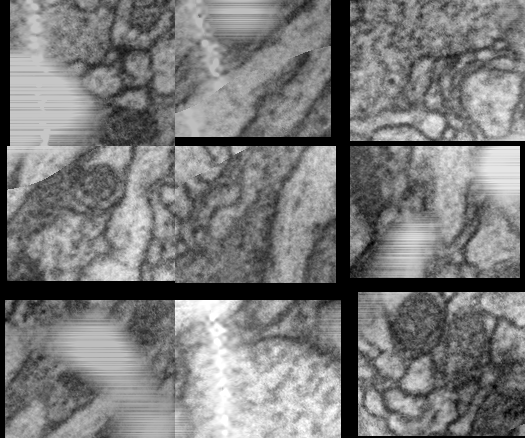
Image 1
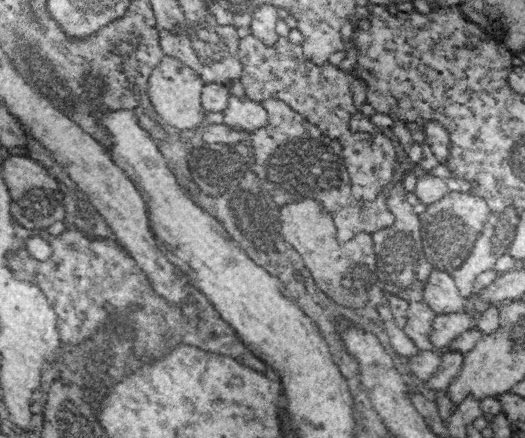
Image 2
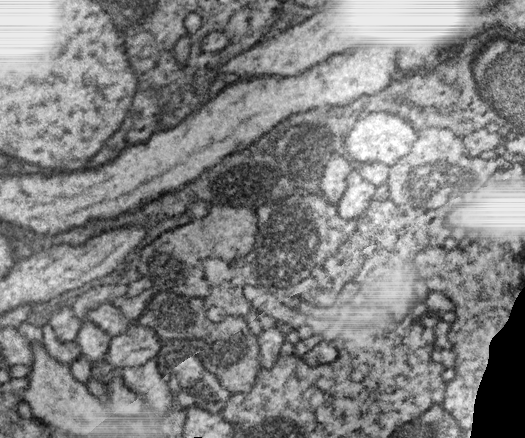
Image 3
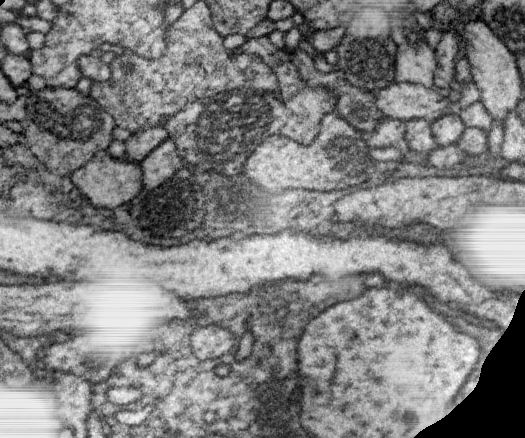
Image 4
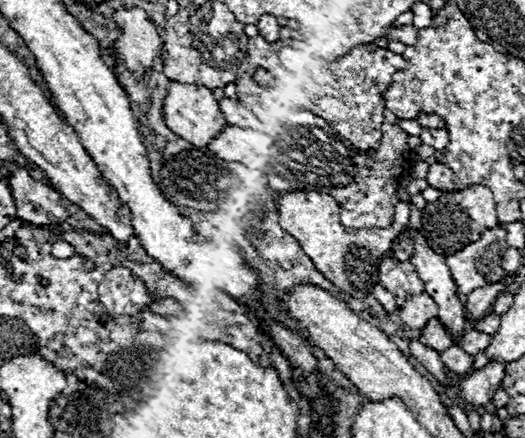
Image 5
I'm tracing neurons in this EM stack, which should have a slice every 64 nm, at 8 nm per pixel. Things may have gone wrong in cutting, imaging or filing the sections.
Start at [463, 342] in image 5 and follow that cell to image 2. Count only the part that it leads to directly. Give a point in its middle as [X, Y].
[451, 366]

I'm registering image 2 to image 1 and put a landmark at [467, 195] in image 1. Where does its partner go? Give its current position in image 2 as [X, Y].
[0, 365]

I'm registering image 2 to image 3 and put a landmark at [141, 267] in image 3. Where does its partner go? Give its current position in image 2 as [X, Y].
[360, 302]

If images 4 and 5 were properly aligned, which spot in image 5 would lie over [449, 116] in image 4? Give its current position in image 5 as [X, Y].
[453, 324]

